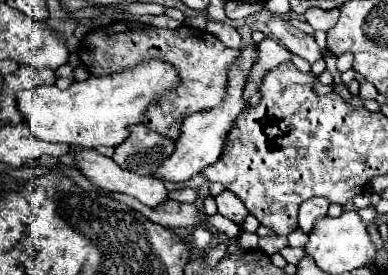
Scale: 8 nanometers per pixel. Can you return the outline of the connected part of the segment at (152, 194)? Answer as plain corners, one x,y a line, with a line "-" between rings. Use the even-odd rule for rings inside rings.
95,149
79,151
75,155
75,163
77,169
101,189
135,197
151,209
157,209
169,199
169,191
165,189
161,179
153,175
141,177
131,171
125,171
113,159
99,155

